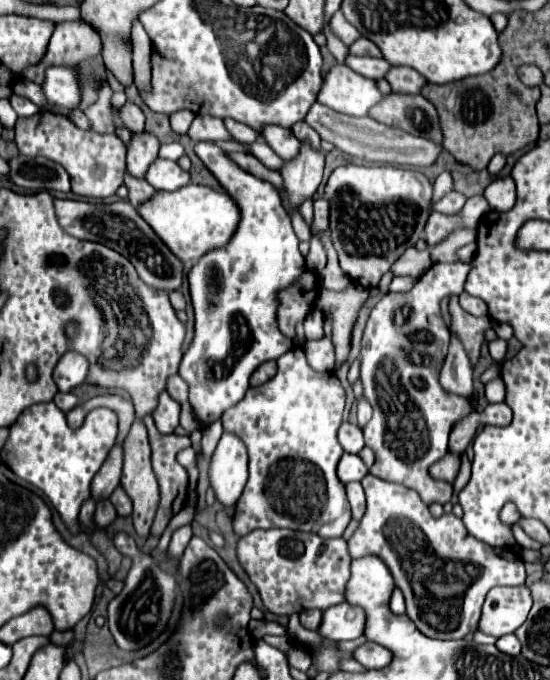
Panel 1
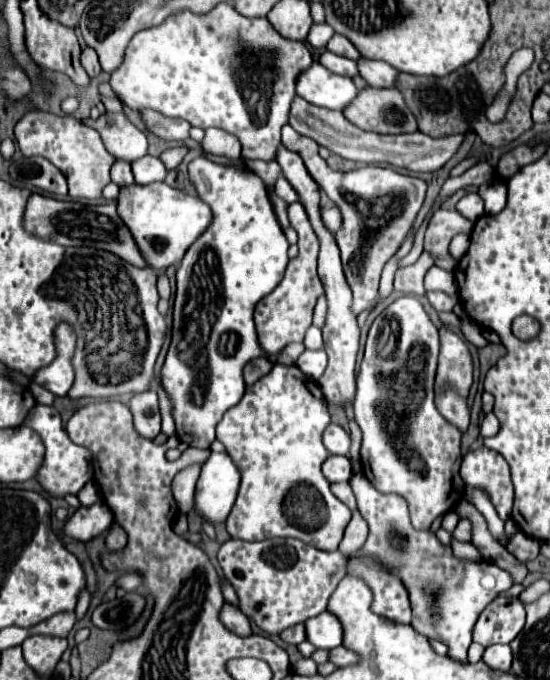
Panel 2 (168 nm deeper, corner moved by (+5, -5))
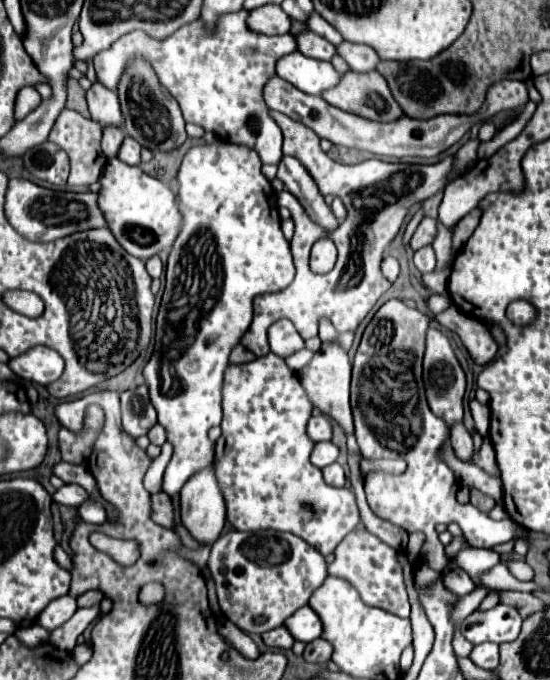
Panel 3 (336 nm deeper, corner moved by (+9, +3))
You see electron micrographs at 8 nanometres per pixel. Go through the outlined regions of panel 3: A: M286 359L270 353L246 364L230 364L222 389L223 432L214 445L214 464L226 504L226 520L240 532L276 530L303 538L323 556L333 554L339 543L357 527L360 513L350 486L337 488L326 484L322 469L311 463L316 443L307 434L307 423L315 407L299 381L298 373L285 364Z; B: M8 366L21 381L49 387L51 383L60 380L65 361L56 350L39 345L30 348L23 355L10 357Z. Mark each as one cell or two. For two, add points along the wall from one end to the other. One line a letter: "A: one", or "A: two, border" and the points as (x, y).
A: one
B: one

